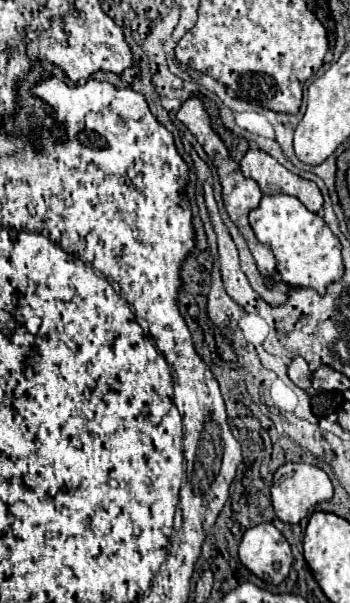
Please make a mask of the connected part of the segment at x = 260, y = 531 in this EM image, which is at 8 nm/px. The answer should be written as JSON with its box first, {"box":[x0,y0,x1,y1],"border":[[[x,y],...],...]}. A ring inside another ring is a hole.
{"box":[238,524,292,586],"border":[[[258,524],[254,528],[248,528],[244,532],[244,538],[240,542],[240,550],[238,552],[240,552],[240,562],[252,574],[256,574],[260,580],[264,580],[266,584],[272,584],[272,586],[278,586],[288,576],[290,566],[292,566],[290,544],[280,534],[280,530],[276,530],[272,524]],[[274,564],[280,564],[280,570],[274,570]]]}

